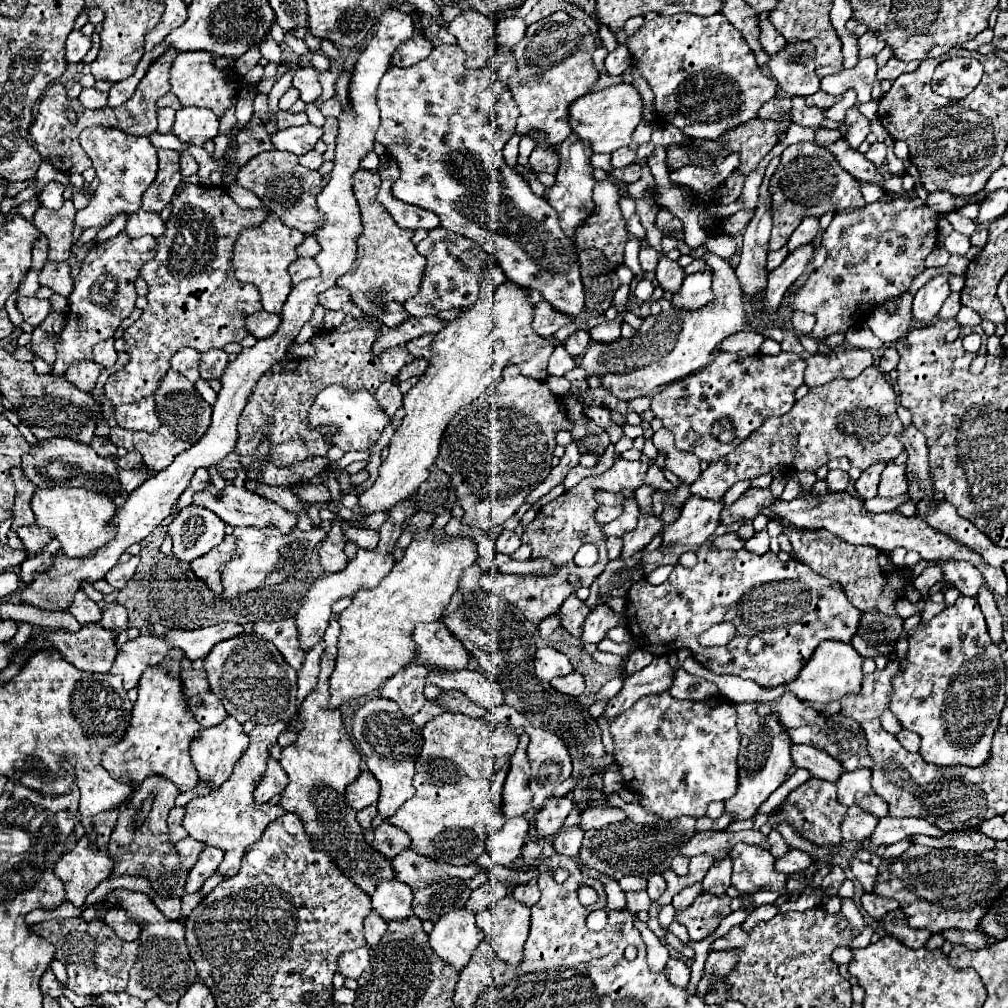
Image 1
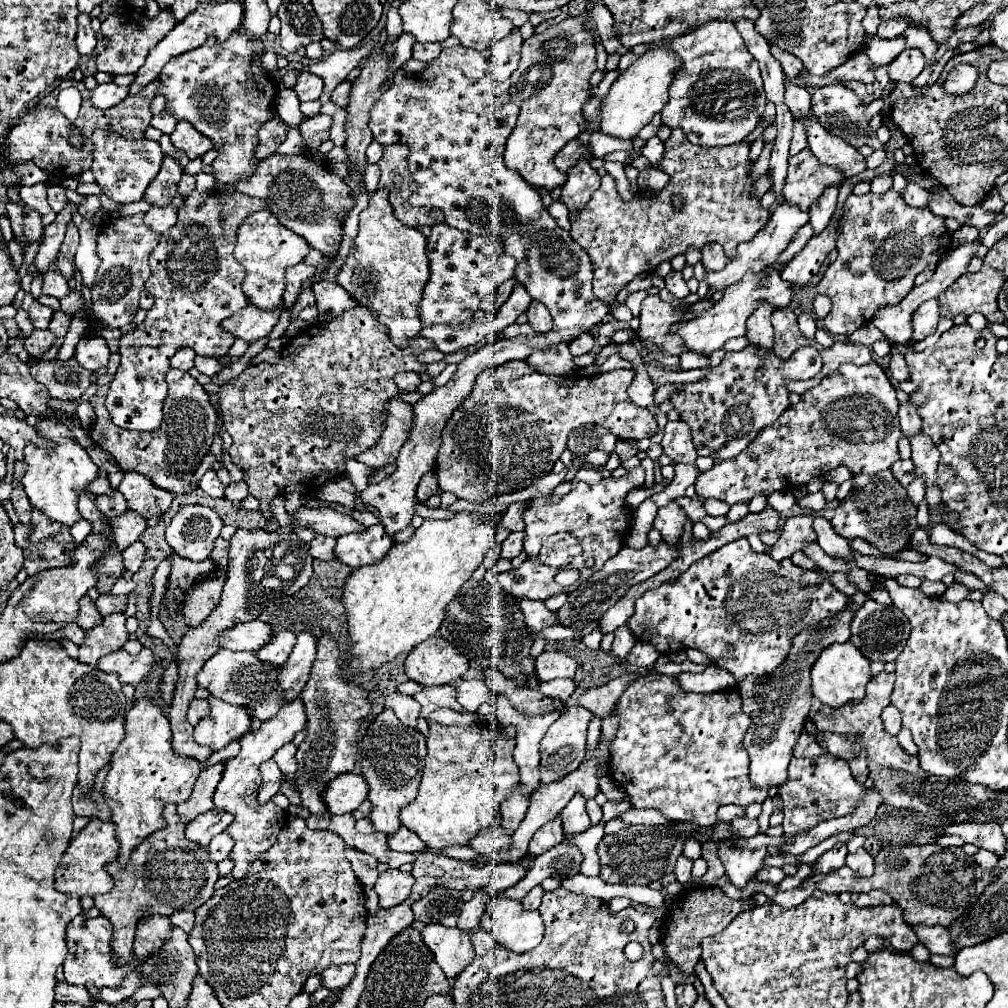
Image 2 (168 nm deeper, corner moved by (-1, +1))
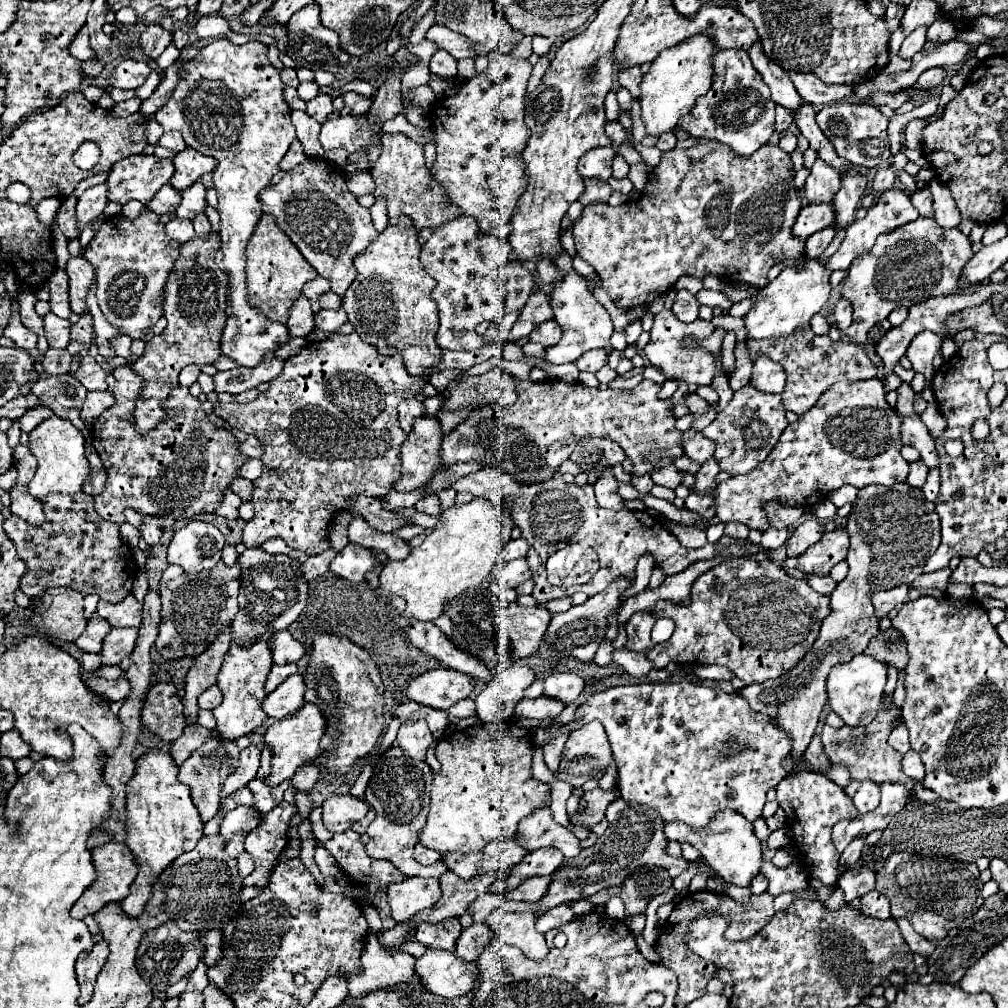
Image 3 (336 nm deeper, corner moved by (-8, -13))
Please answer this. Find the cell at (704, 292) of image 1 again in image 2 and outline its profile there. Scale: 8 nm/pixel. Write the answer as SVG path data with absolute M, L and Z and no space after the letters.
M786 203L778 205L778 207L774 209L774 213L770 215L768 225L766 225L764 229L760 229L760 231L754 235L754 239L750 239L750 241L738 245L736 257L734 257L734 259L728 259L728 263L724 265L724 269L720 269L720 271L706 271L706 273L704 273L704 281L710 285L710 293L714 293L714 291L724 291L728 285L736 283L746 271L760 273L764 267L772 265L772 263L776 261L776 255L778 255L782 249L786 249L786 245L790 243L790 239L794 237L796 229L802 227L806 221L808 221L808 211L802 211L802 209L798 209L798 207L794 207L794 205L786 205Z

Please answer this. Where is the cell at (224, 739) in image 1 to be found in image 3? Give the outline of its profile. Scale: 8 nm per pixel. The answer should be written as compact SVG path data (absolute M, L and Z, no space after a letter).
M269 631L269 633L261 635L261 639L255 639L255 643L249 647L241 647L241 643L231 643L231 647L223 659L219 677L217 677L217 687L221 687L221 693L223 693L223 703L213 709L213 715L217 719L215 731L217 731L219 739L235 741L237 737L249 735L259 725L265 723L267 715L263 713L261 703L267 697L265 679L273 665L273 655L271 655L271 647L269 647L269 641L273 639L273 635L275 635L275 631Z

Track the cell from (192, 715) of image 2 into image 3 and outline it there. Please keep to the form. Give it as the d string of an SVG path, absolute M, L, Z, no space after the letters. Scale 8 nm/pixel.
M187 725L183 735L171 743L169 747L169 753L171 753L171 759L173 763L183 763L197 747L201 747L207 739L211 737L211 731L201 727L201 725Z

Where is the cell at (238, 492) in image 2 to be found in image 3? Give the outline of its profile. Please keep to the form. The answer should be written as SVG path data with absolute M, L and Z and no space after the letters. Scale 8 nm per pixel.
M237 477L237 479L231 483L231 489L233 489L243 501L249 501L249 499L253 497L253 481L249 481L249 479Z

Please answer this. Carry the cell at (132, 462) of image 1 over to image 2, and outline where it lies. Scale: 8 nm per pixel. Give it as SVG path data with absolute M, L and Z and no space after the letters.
M126 473L118 491L126 497L128 507L132 511L138 511L144 519L160 517L168 511L172 503L172 495L164 489L158 489L154 483L150 483L148 477L142 477L140 473Z

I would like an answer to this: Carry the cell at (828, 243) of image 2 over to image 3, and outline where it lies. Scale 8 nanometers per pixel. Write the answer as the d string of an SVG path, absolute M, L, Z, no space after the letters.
M889 189L889 191L881 193L879 199L877 199L877 203L867 211L865 219L855 221L855 223L851 223L851 225L847 227L845 241L841 243L839 251L827 259L827 267L829 267L831 271L835 271L835 269L847 271L849 265L851 265L851 261L853 261L855 257L865 255L865 253L869 253L869 251L873 249L873 243L875 243L875 239L877 239L881 233L889 233L889 231L893 231L895 227L903 227L905 223L911 223L911 221L915 221L917 217L919 217L919 211L911 205L911 199L909 199L907 193L903 193L901 189Z

